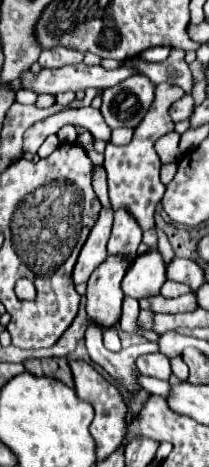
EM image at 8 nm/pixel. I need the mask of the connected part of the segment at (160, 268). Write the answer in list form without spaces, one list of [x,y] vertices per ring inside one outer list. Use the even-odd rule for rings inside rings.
[[[146,252],[142,256],[136,256],[122,280],[122,292],[136,300],[160,294],[160,288],[166,282],[164,268],[166,264],[160,252]]]

